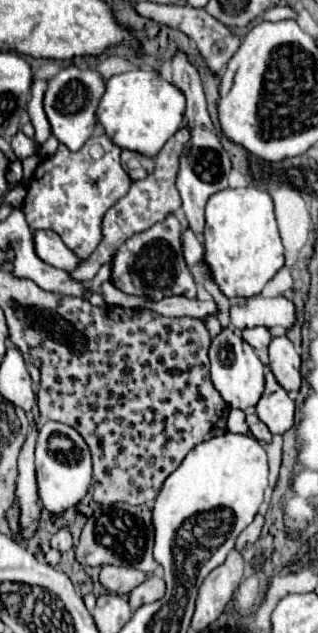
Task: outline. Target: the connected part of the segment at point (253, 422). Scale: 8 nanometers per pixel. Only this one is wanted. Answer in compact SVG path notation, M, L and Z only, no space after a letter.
M254 412L246 416L246 422L248 422L248 428L250 428L250 432L252 432L252 436L254 436L256 440L260 440L260 442L270 442L270 440L272 440L270 430L260 422L260 418L258 418Z

